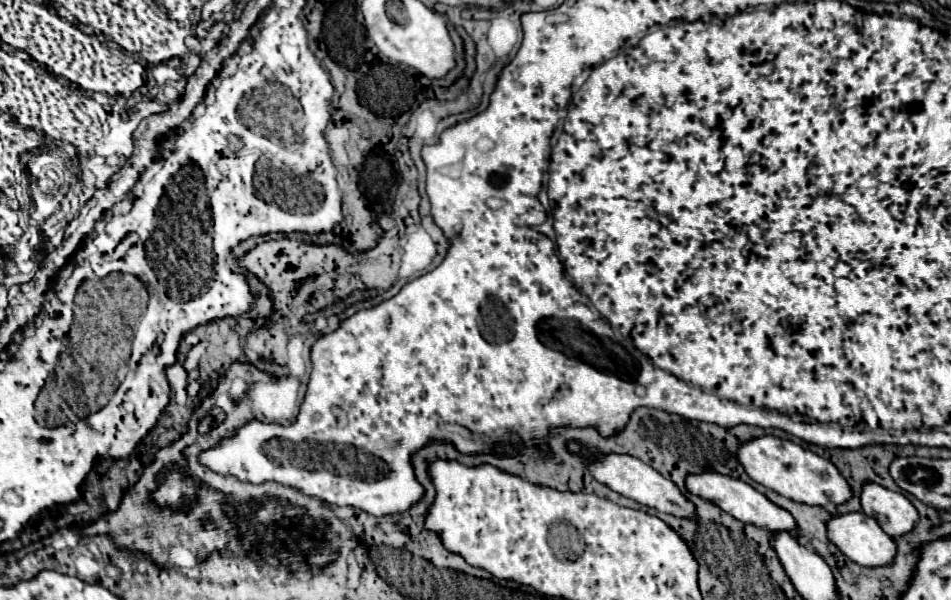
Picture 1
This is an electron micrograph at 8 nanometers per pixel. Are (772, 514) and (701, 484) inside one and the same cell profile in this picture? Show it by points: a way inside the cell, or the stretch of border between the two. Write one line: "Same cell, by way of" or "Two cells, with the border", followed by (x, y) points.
Same cell, by way of (751, 513)

